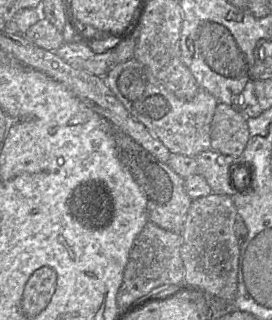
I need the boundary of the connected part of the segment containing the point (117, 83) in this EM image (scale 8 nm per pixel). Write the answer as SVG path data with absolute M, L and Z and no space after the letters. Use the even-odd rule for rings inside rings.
M135 58L113 65L102 78L132 118L145 126L145 128L157 137L171 154L196 157L201 152L211 149L211 122L218 100L208 91L199 89L192 99L182 100L168 91L155 78L150 69Z

